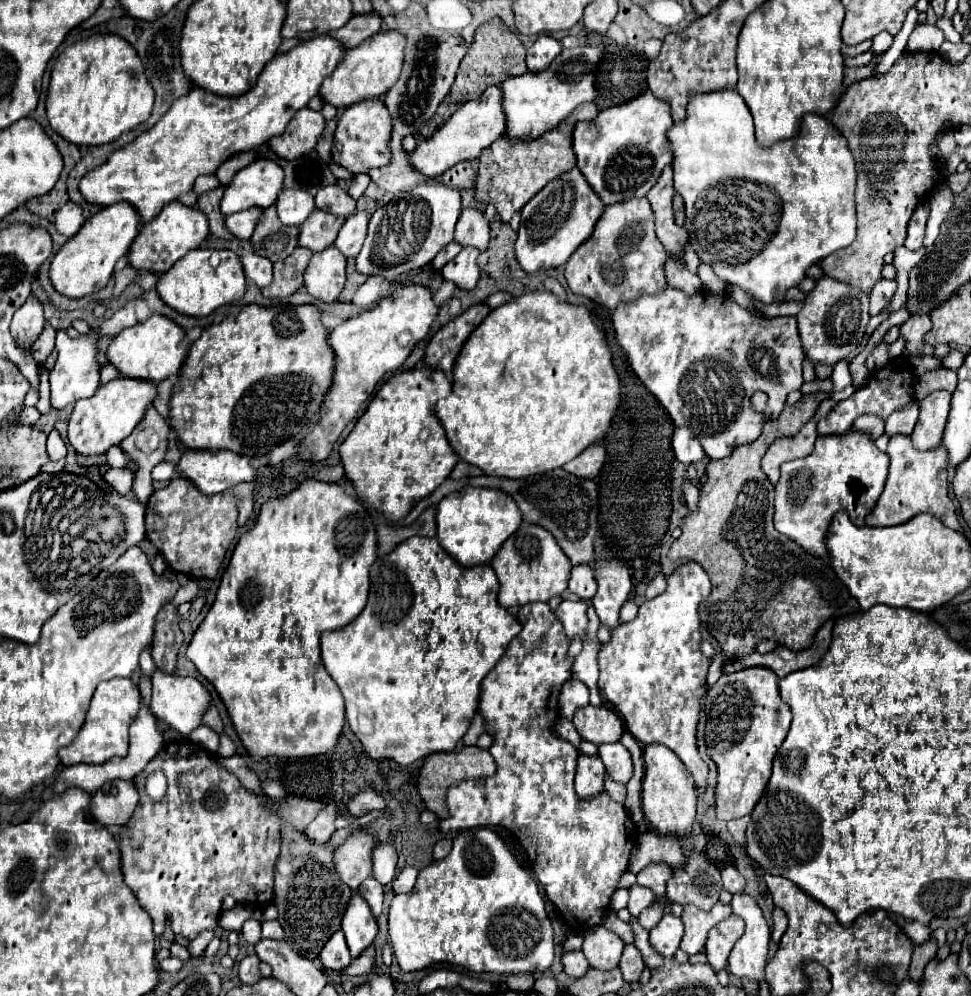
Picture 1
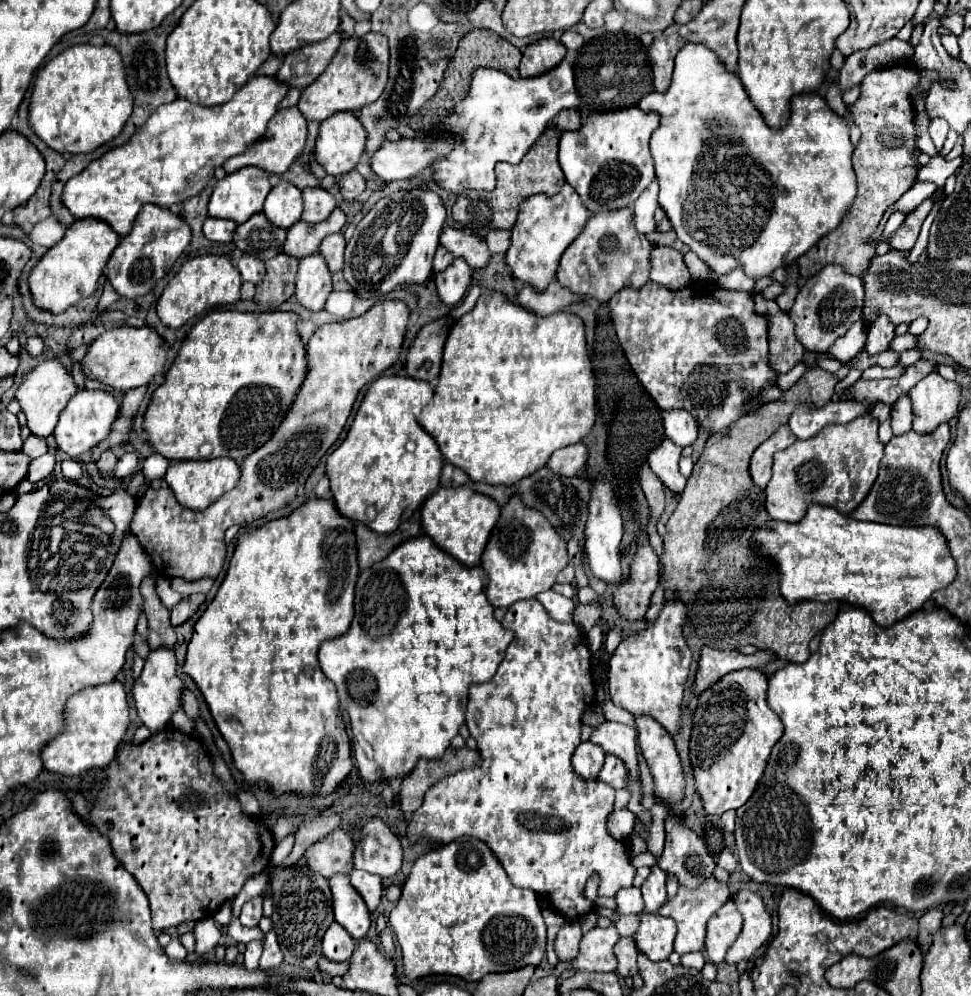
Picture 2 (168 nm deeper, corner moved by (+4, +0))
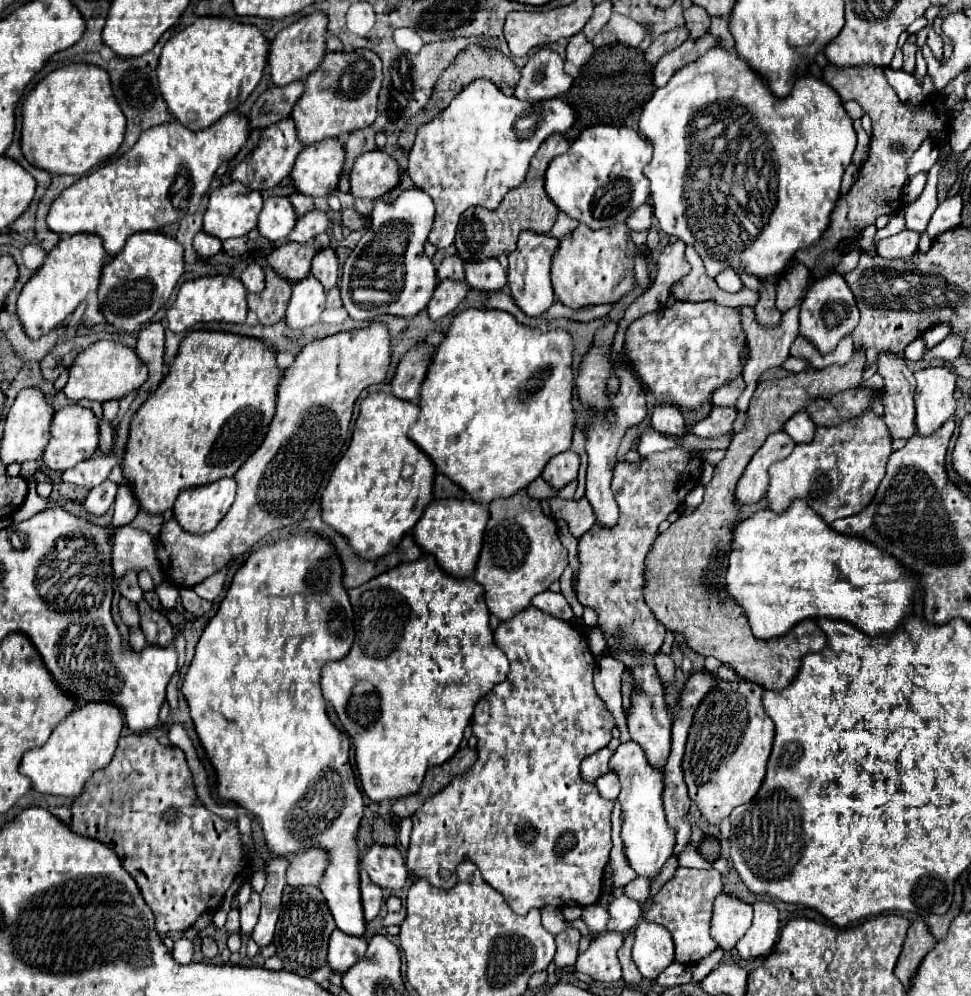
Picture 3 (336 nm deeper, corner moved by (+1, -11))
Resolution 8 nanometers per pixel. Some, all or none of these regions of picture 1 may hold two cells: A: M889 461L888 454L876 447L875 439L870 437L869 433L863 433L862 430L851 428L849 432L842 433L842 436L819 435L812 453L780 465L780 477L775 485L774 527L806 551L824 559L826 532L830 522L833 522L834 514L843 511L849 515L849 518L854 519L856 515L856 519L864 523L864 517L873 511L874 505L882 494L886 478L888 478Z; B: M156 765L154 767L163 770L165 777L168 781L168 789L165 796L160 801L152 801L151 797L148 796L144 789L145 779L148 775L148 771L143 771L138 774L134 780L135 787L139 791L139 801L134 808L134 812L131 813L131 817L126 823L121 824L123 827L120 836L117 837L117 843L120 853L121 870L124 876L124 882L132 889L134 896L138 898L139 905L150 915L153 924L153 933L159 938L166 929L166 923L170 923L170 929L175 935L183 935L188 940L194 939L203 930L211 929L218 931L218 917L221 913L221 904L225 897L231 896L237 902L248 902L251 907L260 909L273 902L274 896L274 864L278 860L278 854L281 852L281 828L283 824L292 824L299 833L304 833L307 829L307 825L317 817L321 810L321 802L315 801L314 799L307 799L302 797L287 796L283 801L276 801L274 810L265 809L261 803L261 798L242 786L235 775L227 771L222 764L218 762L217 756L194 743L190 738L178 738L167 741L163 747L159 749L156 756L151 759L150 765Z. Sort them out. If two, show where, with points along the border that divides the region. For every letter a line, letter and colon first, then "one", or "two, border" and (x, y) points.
A: one
B: one

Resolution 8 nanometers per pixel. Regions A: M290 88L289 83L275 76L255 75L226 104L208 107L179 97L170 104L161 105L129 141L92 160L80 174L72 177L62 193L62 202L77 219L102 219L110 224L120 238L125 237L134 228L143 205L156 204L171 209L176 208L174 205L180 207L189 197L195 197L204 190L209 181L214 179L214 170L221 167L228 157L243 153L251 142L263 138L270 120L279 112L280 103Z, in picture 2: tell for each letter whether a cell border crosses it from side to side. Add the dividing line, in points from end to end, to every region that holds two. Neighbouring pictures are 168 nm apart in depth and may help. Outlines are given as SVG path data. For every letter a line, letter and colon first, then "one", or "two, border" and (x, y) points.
A: one

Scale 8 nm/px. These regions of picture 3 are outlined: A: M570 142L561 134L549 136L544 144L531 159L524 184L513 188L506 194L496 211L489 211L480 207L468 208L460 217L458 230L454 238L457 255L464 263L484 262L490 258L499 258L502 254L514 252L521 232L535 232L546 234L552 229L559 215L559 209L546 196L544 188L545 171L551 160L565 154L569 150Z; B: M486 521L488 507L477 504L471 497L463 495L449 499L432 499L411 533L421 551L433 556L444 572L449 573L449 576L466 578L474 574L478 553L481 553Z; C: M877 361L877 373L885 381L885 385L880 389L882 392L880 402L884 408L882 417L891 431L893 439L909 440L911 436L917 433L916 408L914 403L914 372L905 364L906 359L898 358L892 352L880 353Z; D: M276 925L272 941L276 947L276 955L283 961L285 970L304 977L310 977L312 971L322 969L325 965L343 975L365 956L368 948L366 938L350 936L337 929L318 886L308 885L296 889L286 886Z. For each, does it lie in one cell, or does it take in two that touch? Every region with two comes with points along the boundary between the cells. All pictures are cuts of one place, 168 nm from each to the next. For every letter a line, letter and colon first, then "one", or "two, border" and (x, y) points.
A: one
B: one
C: one
D: two, border (336, 927), (327, 940), (326, 961), (328, 964)

